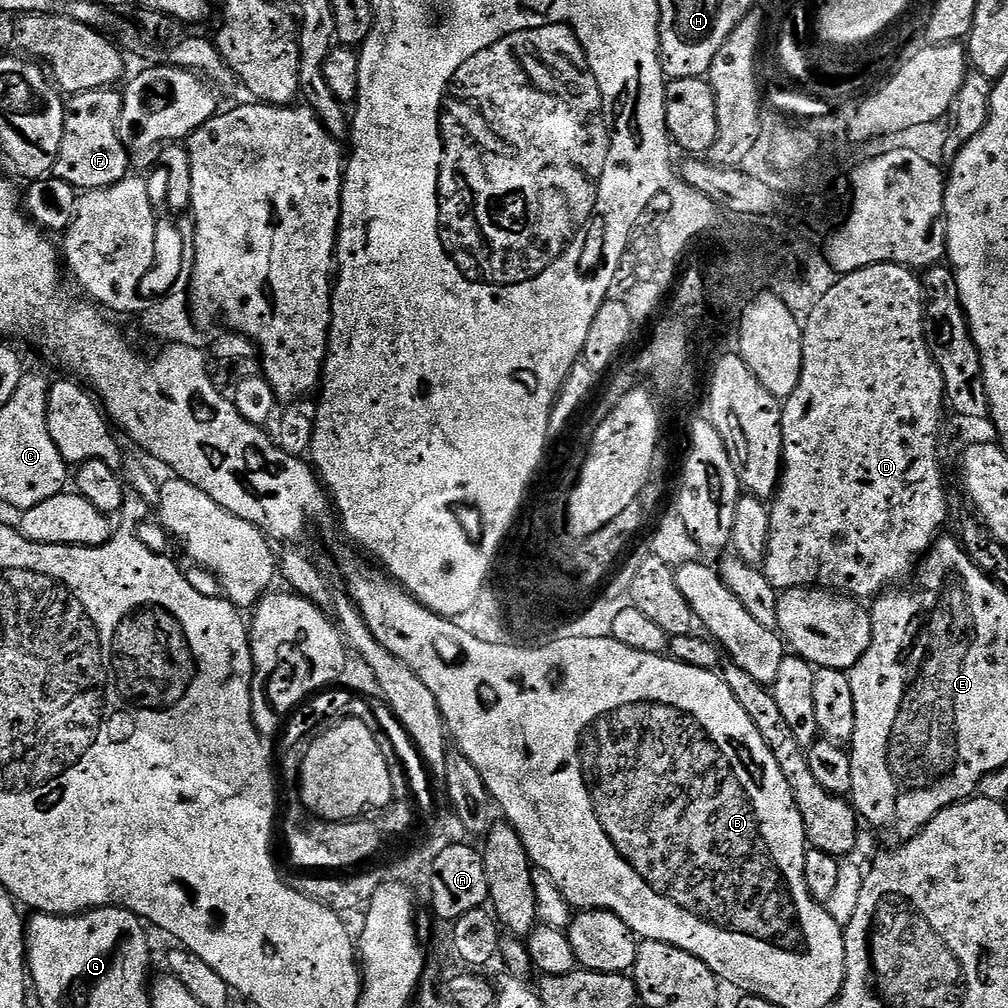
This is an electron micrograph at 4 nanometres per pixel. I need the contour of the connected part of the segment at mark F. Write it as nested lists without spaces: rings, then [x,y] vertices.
[[[115,87],[78,92],[67,101],[62,146],[54,169],[55,179],[78,190],[93,192],[114,186],[130,175],[128,152],[118,130],[123,101],[123,95]]]

